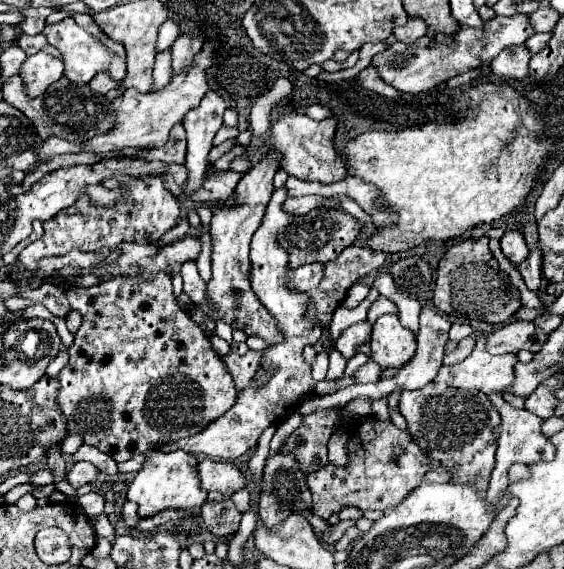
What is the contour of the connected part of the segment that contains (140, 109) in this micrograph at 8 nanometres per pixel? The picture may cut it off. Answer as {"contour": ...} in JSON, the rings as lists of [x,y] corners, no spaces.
{"contour":[[[204,44],[204,48],[200,50],[196,62],[190,66],[190,72],[186,74],[178,74],[178,76],[172,76],[172,80],[158,92],[152,92],[152,94],[140,94],[136,92],[134,88],[126,90],[122,96],[118,96],[114,102],[118,104],[118,108],[114,108],[114,116],[116,116],[116,122],[114,126],[108,130],[108,132],[102,132],[102,134],[96,134],[88,140],[64,140],[64,138],[56,138],[56,136],[50,136],[42,142],[42,146],[38,146],[36,150],[36,162],[30,166],[28,174],[34,172],[42,160],[44,162],[50,162],[54,156],[62,156],[62,154],[78,154],[78,152],[92,152],[92,154],[108,154],[108,152],[120,152],[124,148],[162,148],[166,146],[168,138],[170,138],[170,130],[180,124],[186,116],[188,110],[196,108],[202,100],[202,96],[206,94],[208,90],[208,84],[206,84],[206,68],[210,68],[214,64],[214,54],[216,54],[216,48],[212,44]]]}

